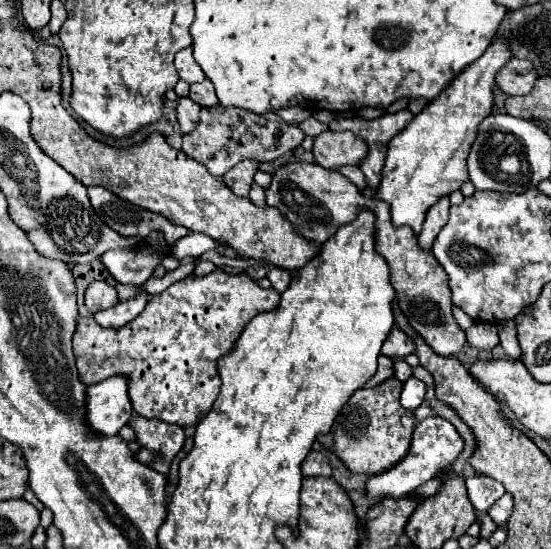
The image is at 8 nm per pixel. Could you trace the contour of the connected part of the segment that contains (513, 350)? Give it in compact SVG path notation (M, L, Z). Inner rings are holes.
M504 321L504 325L498 325L498 335L500 335L500 345L504 347L506 355L510 359L520 359L522 351L516 339L516 329L514 329L514 321Z

